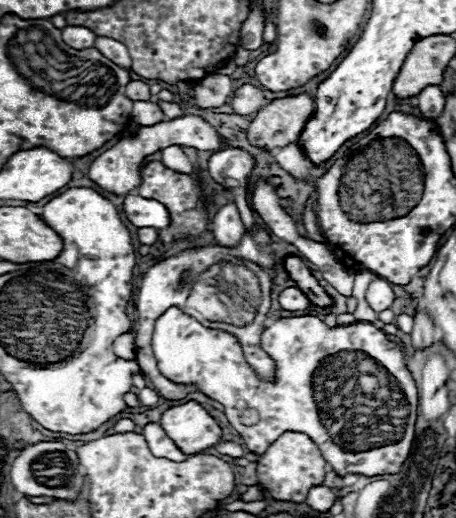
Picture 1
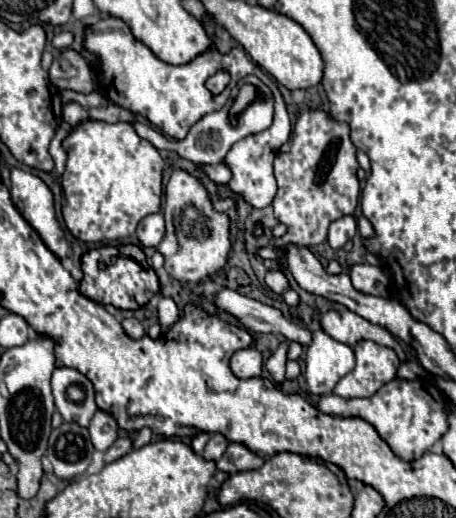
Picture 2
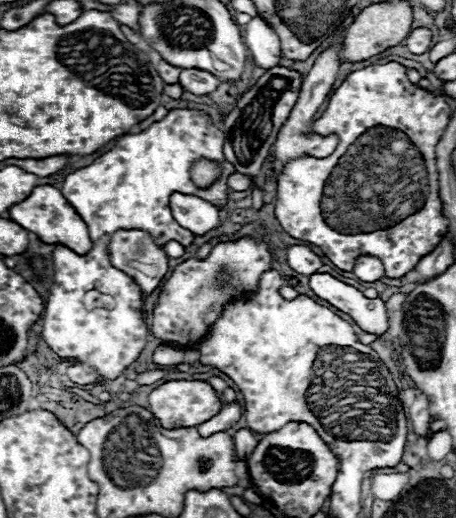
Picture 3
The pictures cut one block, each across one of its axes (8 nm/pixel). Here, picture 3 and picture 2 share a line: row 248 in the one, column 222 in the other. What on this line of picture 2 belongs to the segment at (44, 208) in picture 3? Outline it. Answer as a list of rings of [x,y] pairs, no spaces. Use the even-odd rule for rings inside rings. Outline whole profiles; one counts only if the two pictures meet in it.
[[[218,72],[218,74],[214,74],[214,76],[206,82],[206,86],[208,86],[208,90],[210,90],[212,94],[220,94],[220,92],[226,88],[228,80],[230,80],[230,76],[228,76],[226,72]]]

